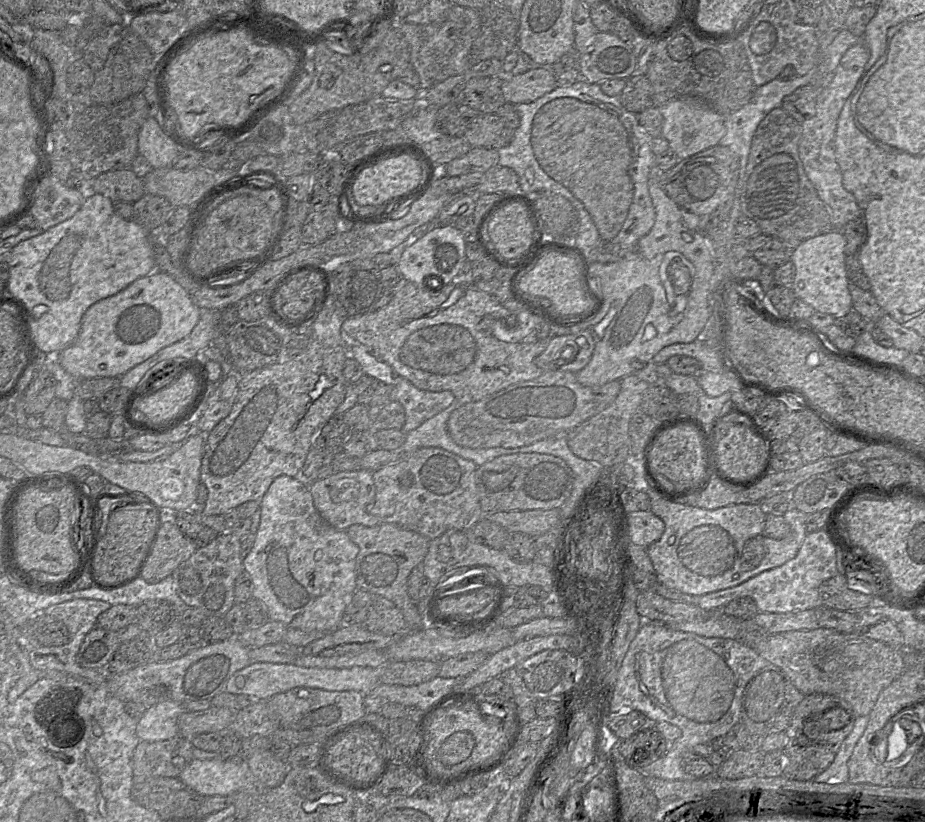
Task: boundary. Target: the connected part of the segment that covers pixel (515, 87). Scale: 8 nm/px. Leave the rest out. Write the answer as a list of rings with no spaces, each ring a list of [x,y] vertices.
[[[542,68],[504,76],[503,95],[510,104],[531,103],[558,86],[552,71]]]

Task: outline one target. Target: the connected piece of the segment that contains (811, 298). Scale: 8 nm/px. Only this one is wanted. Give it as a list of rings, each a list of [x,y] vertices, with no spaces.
[[[833,229],[802,242],[792,250],[790,258],[795,268],[791,287],[796,297],[812,306],[815,311],[834,317],[843,316],[852,309],[845,263],[845,245],[846,241],[842,232]]]

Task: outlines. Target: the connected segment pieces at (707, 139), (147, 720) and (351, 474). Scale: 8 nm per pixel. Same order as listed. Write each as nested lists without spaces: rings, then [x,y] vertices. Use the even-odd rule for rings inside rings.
[[[681,97],[660,106],[659,109],[663,116],[662,137],[668,141],[670,150],[679,159],[691,157],[703,150],[718,145],[721,138],[726,134],[724,117],[698,98]]]
[[[161,702],[147,708],[136,725],[140,741],[156,742],[168,740],[179,735],[178,717],[185,712],[184,703]]]
[[[363,469],[337,472],[332,476],[309,484],[314,506],[325,522],[337,530],[347,530],[352,525],[375,527],[381,524],[379,517],[371,514],[371,508],[375,501],[375,485],[372,473]]]

